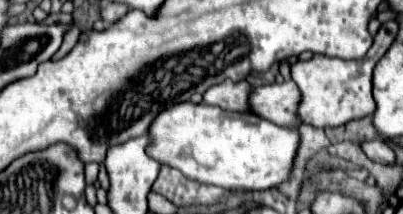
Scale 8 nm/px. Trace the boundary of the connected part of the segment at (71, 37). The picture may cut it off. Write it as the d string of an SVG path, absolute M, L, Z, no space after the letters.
M72 27L72 29L68 29L66 31L66 39L62 41L62 45L60 45L60 49L53 55L52 60L62 59L74 45L76 45L76 41L78 41L78 37L80 37L80 29L78 27Z

